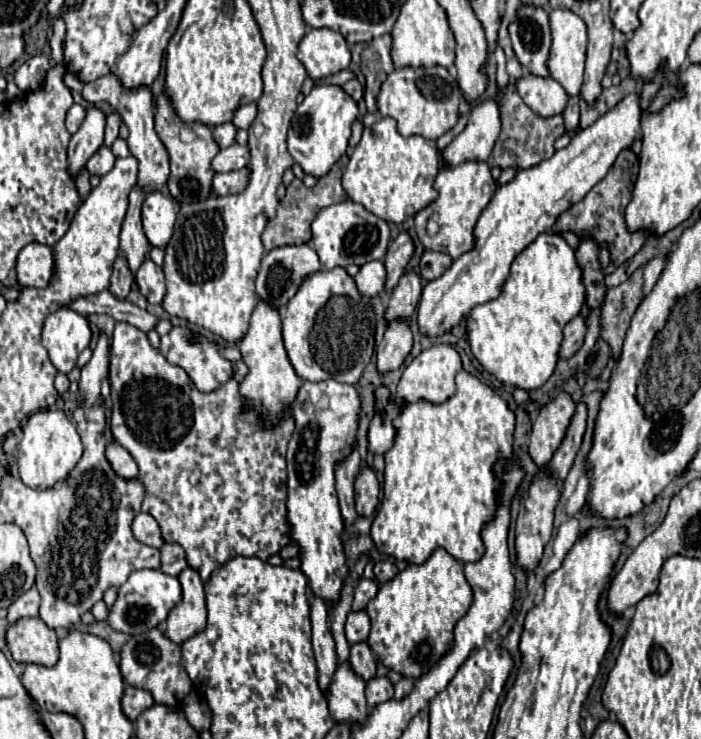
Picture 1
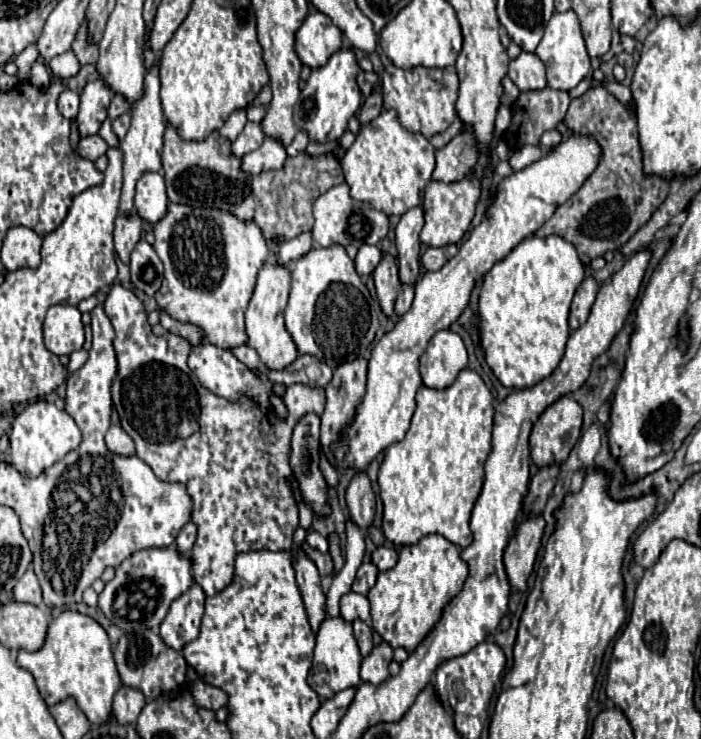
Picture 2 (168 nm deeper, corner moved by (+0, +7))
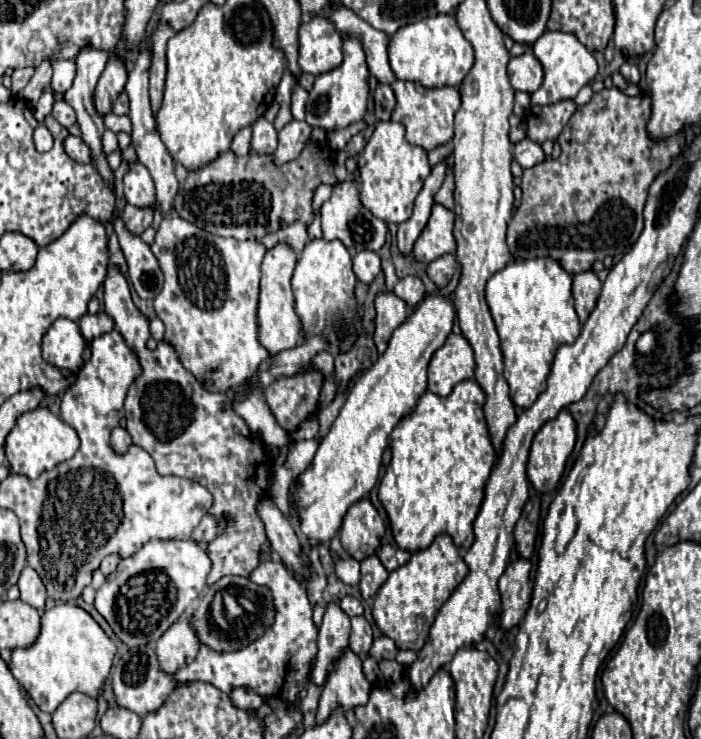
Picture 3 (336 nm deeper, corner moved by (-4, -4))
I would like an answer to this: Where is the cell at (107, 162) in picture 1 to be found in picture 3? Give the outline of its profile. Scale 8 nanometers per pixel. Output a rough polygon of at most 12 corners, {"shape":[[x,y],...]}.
{"shape":[[68,135],[64,151],[78,163],[90,163],[90,151],[80,137]]}

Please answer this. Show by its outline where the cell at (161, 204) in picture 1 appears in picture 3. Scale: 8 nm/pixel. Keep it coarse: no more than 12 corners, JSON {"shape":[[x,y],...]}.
{"shape":[[140,161],[128,165],[124,197],[156,207],[152,177]]}

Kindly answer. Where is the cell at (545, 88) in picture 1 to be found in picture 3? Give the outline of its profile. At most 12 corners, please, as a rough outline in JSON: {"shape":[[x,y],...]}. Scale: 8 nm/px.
{"shape":[[532,51],[508,63],[512,87],[536,91],[544,79]]}

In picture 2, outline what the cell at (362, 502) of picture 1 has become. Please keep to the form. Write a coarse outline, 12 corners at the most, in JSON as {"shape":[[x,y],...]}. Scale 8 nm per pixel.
{"shape":[[356,472],[346,488],[350,518],[368,528],[376,494],[366,472]]}

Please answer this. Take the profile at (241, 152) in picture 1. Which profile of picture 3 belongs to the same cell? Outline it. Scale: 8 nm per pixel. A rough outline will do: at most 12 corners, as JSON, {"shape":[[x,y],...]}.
{"shape":[[260,117],[254,125],[252,151],[274,153],[278,131]]}

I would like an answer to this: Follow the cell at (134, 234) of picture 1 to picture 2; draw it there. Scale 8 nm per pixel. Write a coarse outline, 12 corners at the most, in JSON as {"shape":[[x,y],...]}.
{"shape":[[158,66],[144,80],[122,140],[120,214],[134,216],[136,182],[160,172],[164,112]]}

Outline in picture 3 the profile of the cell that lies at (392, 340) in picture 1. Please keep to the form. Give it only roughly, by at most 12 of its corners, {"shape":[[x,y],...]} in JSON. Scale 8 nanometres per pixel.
{"shape":[[404,277],[394,293],[410,307],[424,299],[424,283],[418,277]]}

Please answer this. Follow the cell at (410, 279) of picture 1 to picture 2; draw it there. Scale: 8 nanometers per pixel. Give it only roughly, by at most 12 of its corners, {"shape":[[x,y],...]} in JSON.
{"shape":[[422,206],[408,210],[396,226],[400,282],[420,278]]}

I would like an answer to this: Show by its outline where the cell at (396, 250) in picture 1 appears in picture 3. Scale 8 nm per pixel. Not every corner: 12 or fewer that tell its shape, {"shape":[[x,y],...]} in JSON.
{"shape":[[394,293],[376,297],[374,343],[382,355],[392,331],[410,317]]}

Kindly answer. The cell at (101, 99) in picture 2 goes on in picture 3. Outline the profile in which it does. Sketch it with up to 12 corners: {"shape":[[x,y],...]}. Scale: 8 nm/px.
{"shape":[[110,57],[96,85],[100,115],[110,113],[124,91],[124,59]]}

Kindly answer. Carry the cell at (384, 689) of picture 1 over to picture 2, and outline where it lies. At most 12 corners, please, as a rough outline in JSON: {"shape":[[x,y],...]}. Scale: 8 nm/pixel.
{"shape":[[374,646],[364,658],[360,678],[382,684],[390,678],[392,648]]}

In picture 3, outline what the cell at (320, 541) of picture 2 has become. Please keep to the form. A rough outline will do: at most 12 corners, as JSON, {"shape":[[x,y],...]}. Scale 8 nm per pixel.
{"shape":[[338,559],[336,575],[346,585],[360,581],[356,559]]}

